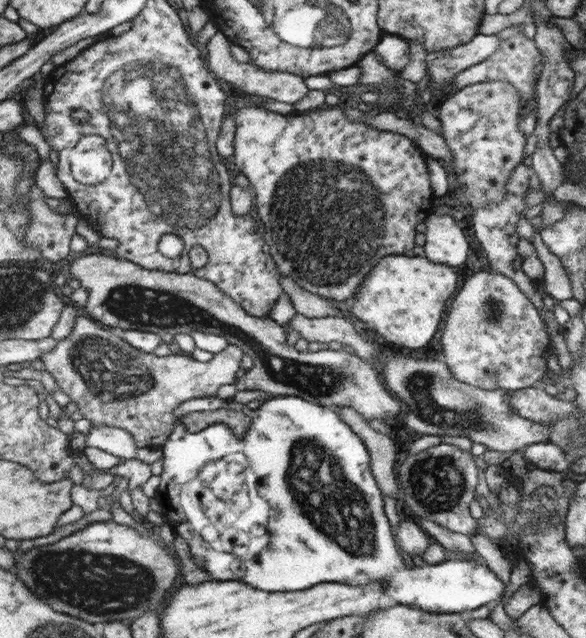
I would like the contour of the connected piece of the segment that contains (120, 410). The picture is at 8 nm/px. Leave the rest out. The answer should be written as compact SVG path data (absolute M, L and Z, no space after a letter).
M82 313L76 316L76 324L71 335L59 342L49 353L44 353L42 361L44 369L50 371L65 387L77 409L93 426L117 427L131 434L138 448L161 449L161 445L169 438L174 429L175 413L181 403L193 398L213 398L219 385L233 383L235 371L239 369L242 348L227 344L225 349L214 354L207 362L195 361L190 355L168 354L155 357L152 352L141 353L125 340L111 335L105 329L99 329L91 317Z

